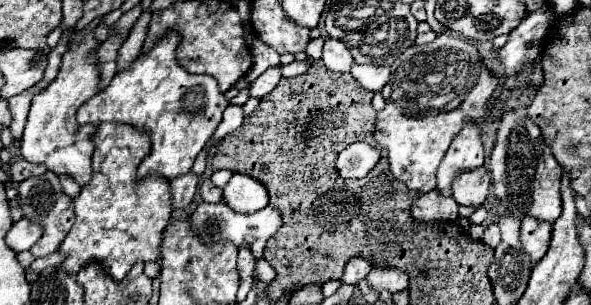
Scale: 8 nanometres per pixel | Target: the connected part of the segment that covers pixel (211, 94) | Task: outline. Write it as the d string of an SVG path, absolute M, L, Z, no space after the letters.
M170 33L164 39L160 39L146 55L138 57L126 71L118 73L102 93L86 101L76 115L76 121L80 125L100 125L112 121L112 123L126 123L134 129L146 129L152 149L138 165L138 179L144 179L148 175L160 175L166 181L172 181L178 175L186 175L186 171L192 169L194 159L202 151L204 143L214 135L216 127L222 121L222 113L228 107L226 97L218 91L218 83L210 75L190 75L178 65L174 55L178 41L180 41L178 33Z

